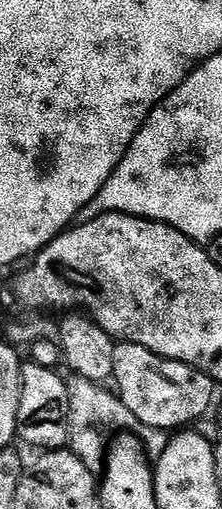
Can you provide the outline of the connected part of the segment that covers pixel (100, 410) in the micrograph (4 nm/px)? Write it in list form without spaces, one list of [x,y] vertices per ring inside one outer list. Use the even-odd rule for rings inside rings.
[[[69,373],[65,381],[66,392],[69,396],[68,448],[89,468],[92,474],[100,474],[105,465],[109,438],[107,439],[104,431],[111,425],[115,429],[121,429],[120,432],[133,434],[152,458],[158,458],[168,447],[170,439],[168,432],[153,426],[145,426],[137,421],[137,417],[133,416],[119,397],[108,388],[99,386],[88,378],[81,377],[80,374]]]

